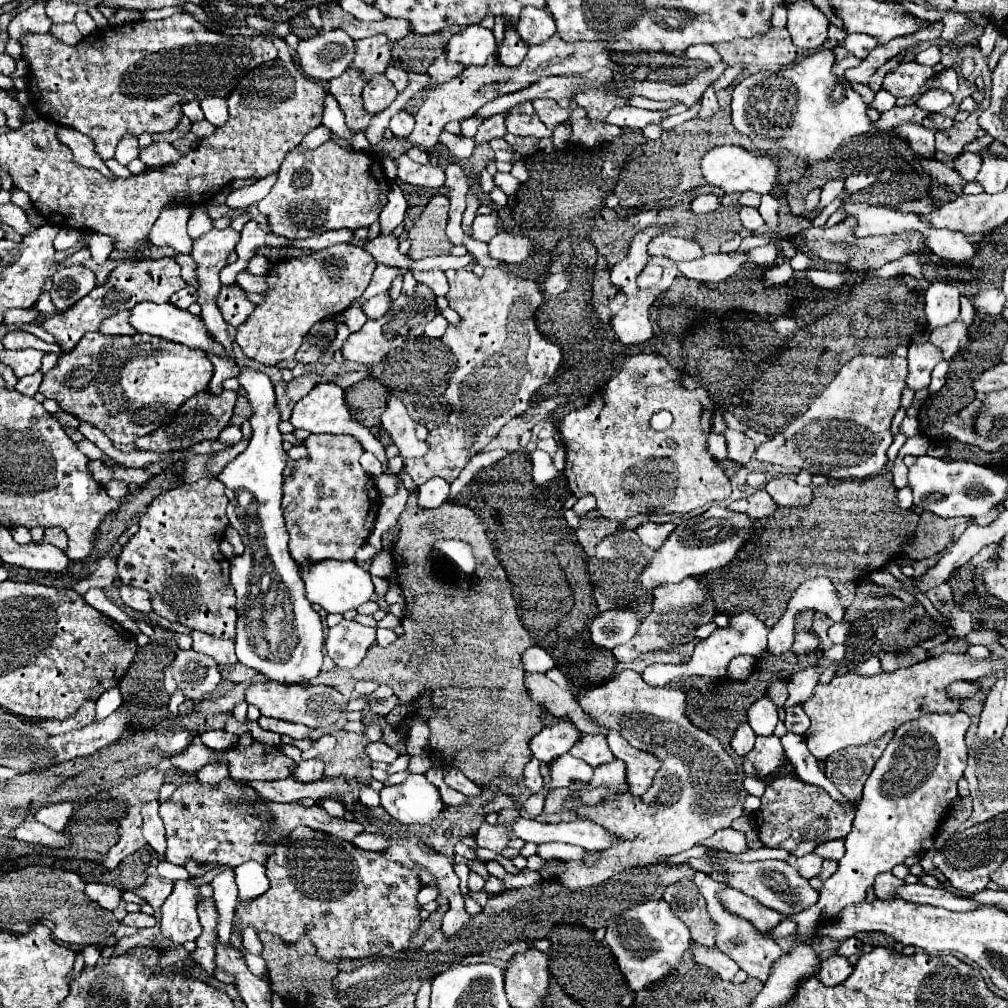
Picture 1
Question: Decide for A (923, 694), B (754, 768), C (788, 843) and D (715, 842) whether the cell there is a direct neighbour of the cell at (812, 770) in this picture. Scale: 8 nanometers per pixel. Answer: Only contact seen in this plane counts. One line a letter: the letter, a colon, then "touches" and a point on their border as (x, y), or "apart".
A: touches (810, 750)
B: touches (783, 749)
C: touches (825, 790)
D: apart

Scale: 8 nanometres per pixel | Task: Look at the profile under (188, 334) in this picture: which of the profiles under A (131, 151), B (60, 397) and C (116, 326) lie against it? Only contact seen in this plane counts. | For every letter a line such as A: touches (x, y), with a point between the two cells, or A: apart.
A: apart
B: touches (172, 341)
C: touches (130, 323)

